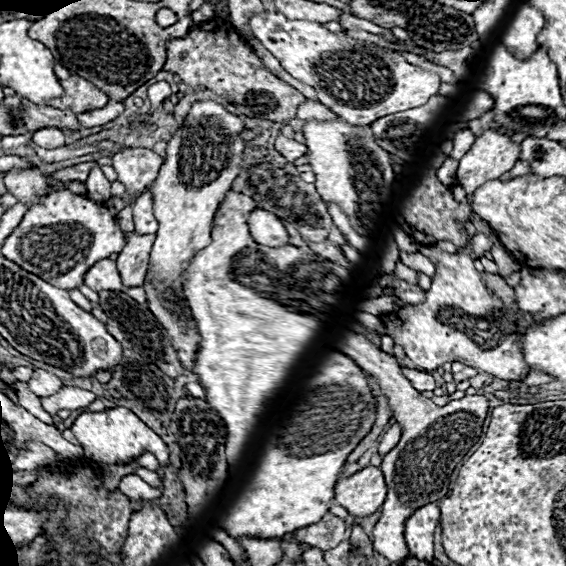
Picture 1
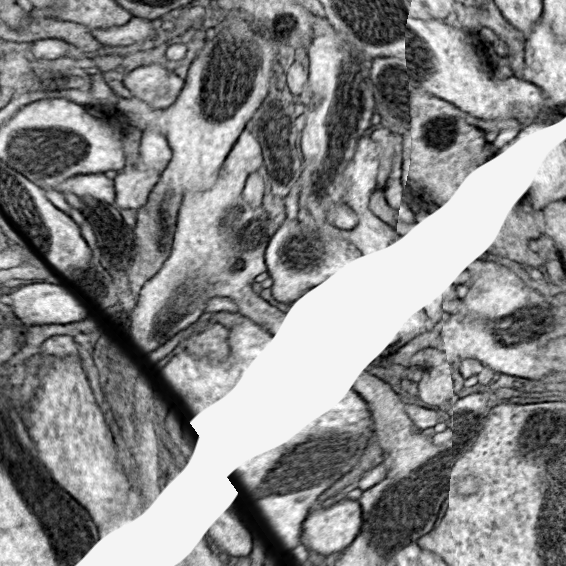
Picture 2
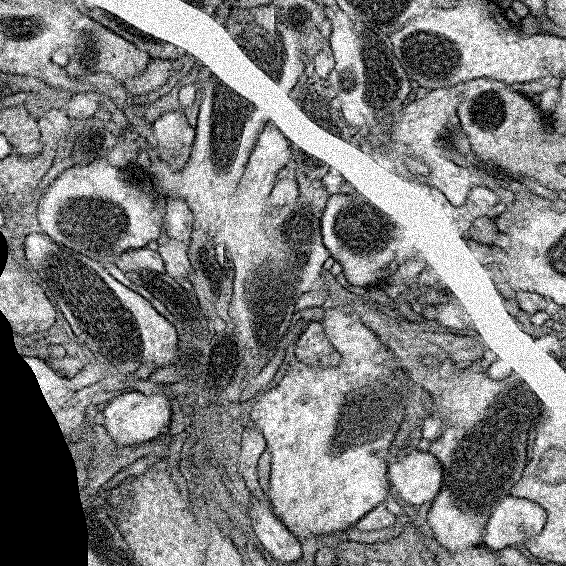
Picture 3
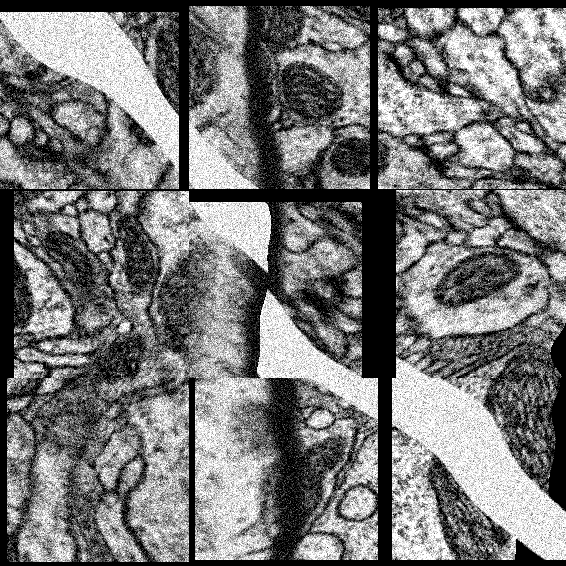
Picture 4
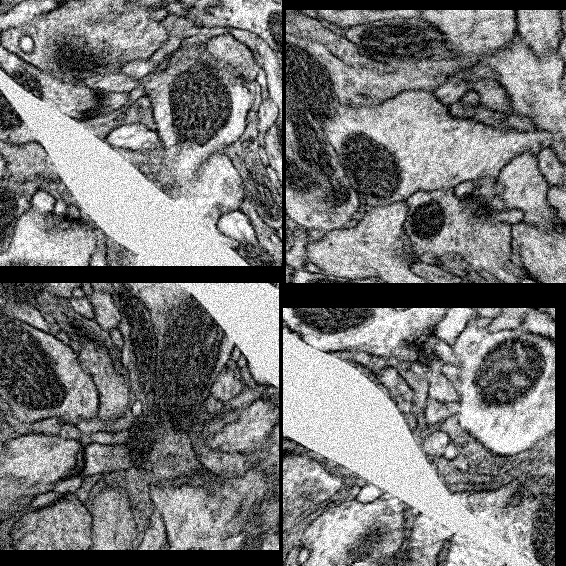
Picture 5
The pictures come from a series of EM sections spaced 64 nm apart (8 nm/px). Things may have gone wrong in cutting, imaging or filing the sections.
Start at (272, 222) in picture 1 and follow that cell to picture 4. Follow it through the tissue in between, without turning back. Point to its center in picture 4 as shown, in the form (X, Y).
(197, 231)

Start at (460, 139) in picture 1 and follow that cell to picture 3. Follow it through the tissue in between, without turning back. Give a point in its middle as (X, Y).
(548, 101)

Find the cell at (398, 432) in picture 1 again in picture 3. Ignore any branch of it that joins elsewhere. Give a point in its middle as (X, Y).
(433, 425)

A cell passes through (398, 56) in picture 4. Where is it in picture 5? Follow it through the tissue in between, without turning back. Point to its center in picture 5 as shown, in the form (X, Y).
(536, 79)

